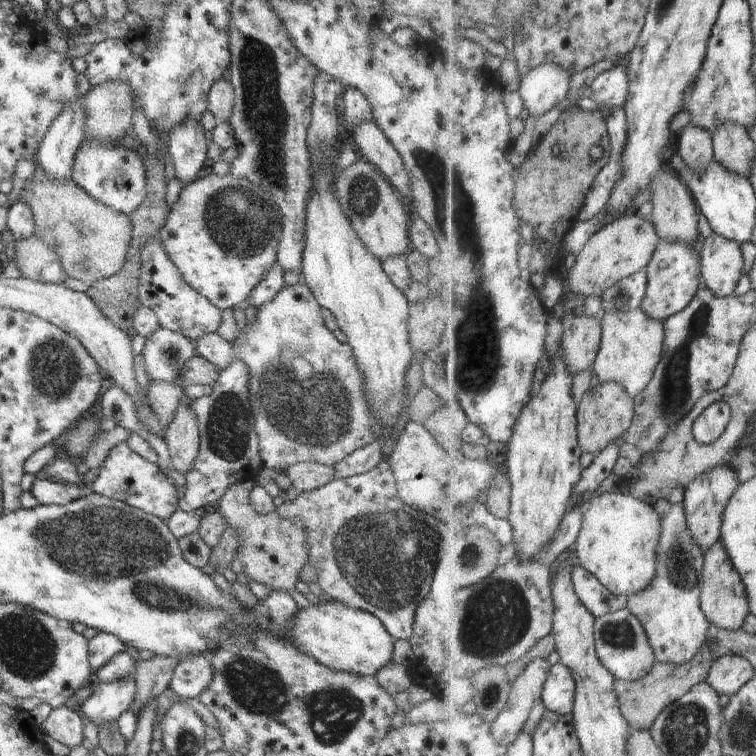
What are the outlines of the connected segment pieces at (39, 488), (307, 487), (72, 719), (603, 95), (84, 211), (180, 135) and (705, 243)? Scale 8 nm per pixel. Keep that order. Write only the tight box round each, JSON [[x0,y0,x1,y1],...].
[[29,479,85,505],[285,460,336,493],[42,705,84,748],[592,63,630,109],[19,164,132,286],[168,119,208,188],[700,232,746,297]]

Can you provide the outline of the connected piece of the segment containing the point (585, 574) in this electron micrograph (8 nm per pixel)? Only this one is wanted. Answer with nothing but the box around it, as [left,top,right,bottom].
[573,563,628,617]

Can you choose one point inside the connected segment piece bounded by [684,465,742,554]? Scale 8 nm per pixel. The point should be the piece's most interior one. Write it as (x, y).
(707, 497)

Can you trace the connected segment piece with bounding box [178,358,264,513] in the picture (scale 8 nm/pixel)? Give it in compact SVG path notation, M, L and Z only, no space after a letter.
M235 358L228 368L220 370L212 393L192 400L191 409L199 428L199 453L185 472L186 490L179 498L180 511L197 512L215 508L229 486L241 480L256 480L264 468L260 458L259 438L255 431L253 410L249 401L249 368Z

